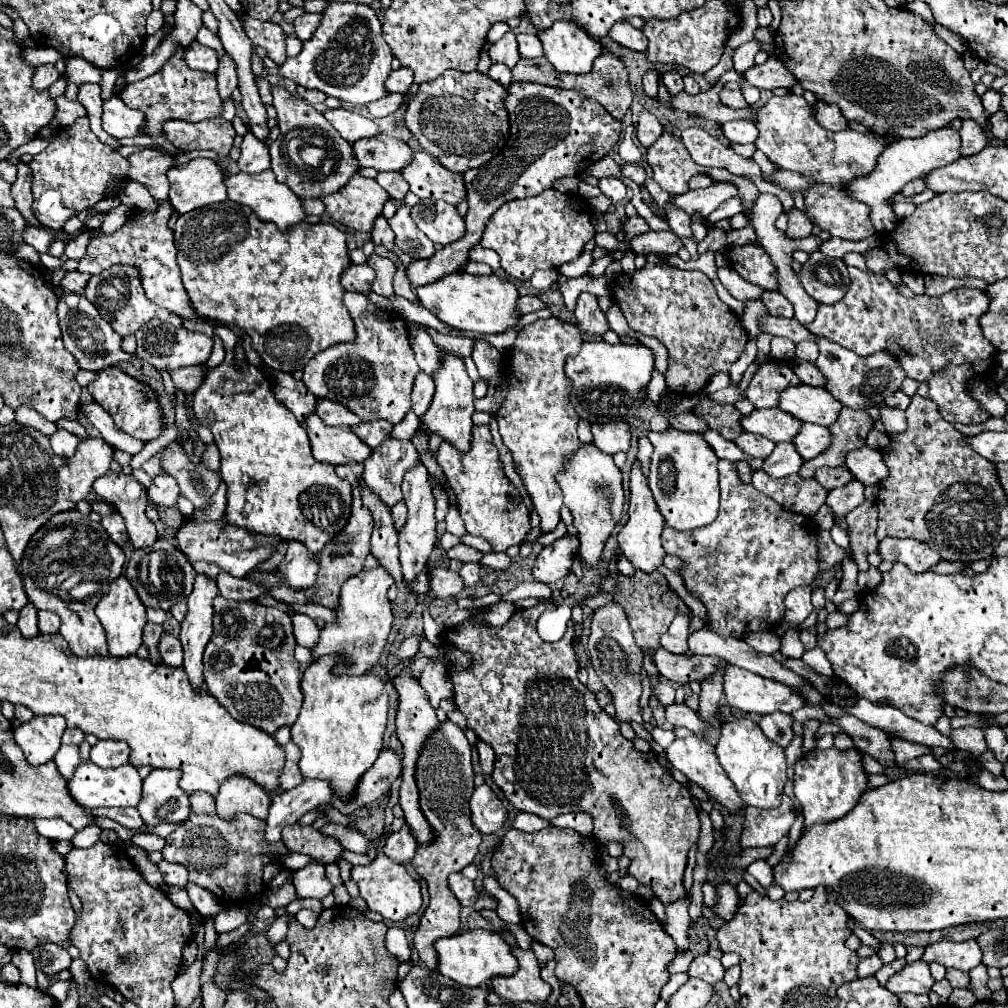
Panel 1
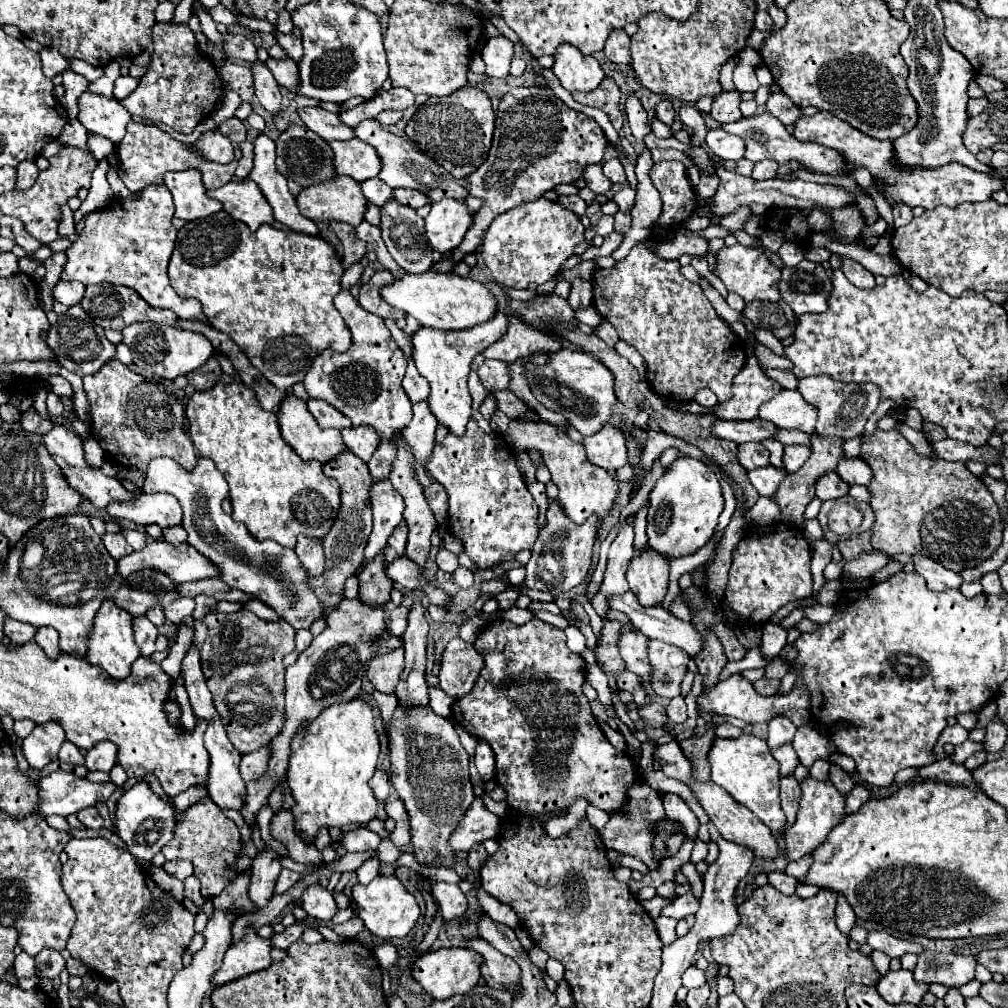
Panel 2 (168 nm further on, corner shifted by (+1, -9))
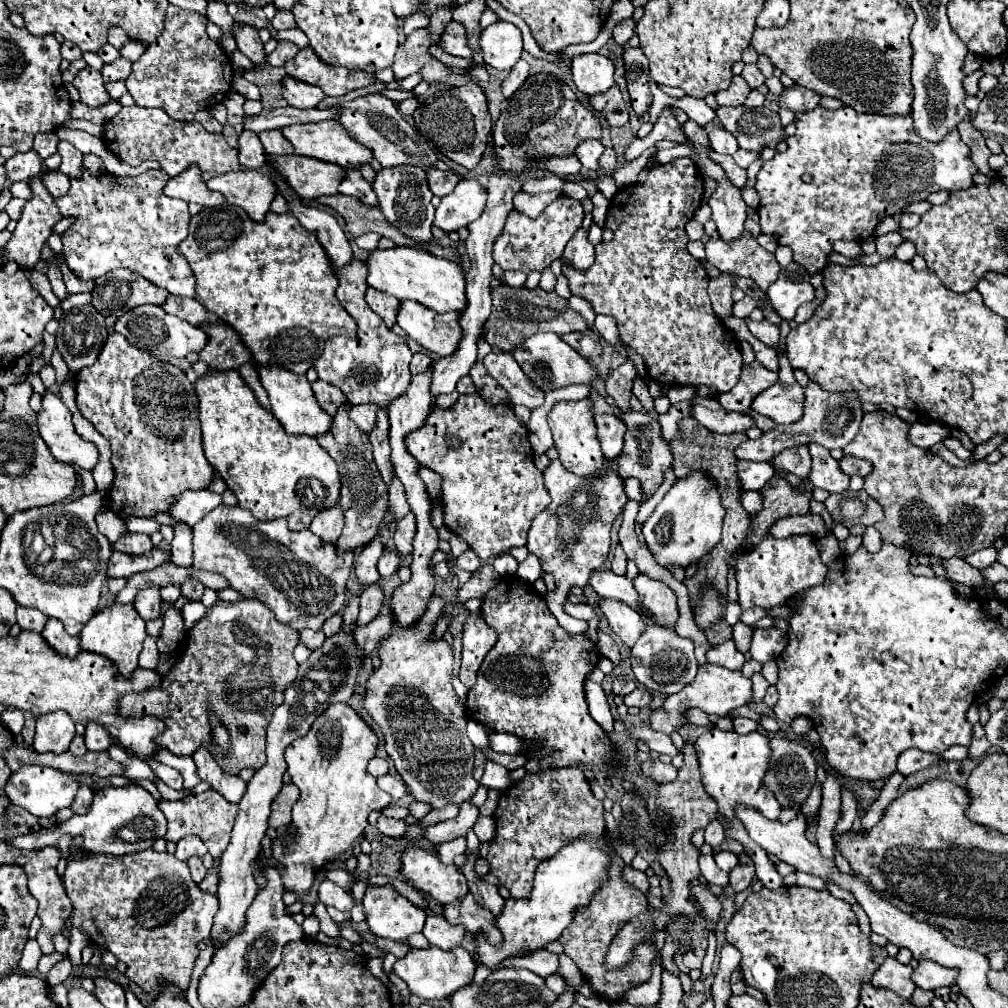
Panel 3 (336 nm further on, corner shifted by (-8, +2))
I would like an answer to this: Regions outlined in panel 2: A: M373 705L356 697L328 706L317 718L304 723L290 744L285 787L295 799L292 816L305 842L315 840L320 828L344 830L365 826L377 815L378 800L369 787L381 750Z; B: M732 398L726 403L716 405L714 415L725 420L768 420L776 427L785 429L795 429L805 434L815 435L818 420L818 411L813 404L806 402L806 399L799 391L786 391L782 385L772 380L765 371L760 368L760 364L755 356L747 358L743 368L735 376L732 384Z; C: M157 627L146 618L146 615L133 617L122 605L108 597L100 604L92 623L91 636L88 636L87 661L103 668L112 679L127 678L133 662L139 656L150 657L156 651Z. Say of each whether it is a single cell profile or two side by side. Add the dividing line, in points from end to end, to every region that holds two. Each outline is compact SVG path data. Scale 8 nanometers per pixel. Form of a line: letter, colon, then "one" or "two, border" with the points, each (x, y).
A: one
B: two, border (783, 389), (768, 399), (758, 409), (758, 418)
C: two, border (134, 617), (132, 620), (133, 639), (142, 655)

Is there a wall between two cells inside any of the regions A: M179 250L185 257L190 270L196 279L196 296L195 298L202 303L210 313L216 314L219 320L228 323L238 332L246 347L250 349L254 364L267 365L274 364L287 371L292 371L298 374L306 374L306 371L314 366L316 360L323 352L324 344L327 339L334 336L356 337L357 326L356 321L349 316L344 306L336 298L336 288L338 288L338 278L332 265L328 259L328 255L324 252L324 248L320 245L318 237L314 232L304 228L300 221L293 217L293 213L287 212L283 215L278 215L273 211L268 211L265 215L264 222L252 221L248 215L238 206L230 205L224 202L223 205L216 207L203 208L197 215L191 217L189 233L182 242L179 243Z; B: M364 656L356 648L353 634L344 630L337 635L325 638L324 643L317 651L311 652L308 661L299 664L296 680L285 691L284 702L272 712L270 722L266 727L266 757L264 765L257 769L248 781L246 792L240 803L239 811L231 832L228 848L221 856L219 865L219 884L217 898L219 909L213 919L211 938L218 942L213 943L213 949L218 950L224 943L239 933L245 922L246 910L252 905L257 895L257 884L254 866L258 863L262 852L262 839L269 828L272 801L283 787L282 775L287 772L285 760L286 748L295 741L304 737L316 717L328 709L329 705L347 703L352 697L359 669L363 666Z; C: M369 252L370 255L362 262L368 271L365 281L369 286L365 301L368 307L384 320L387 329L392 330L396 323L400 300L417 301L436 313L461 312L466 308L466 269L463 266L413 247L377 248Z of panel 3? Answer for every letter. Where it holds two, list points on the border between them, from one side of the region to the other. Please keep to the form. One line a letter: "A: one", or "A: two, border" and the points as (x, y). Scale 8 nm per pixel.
A: one
B: one
C: two, border (368, 286), (391, 294), (399, 300)

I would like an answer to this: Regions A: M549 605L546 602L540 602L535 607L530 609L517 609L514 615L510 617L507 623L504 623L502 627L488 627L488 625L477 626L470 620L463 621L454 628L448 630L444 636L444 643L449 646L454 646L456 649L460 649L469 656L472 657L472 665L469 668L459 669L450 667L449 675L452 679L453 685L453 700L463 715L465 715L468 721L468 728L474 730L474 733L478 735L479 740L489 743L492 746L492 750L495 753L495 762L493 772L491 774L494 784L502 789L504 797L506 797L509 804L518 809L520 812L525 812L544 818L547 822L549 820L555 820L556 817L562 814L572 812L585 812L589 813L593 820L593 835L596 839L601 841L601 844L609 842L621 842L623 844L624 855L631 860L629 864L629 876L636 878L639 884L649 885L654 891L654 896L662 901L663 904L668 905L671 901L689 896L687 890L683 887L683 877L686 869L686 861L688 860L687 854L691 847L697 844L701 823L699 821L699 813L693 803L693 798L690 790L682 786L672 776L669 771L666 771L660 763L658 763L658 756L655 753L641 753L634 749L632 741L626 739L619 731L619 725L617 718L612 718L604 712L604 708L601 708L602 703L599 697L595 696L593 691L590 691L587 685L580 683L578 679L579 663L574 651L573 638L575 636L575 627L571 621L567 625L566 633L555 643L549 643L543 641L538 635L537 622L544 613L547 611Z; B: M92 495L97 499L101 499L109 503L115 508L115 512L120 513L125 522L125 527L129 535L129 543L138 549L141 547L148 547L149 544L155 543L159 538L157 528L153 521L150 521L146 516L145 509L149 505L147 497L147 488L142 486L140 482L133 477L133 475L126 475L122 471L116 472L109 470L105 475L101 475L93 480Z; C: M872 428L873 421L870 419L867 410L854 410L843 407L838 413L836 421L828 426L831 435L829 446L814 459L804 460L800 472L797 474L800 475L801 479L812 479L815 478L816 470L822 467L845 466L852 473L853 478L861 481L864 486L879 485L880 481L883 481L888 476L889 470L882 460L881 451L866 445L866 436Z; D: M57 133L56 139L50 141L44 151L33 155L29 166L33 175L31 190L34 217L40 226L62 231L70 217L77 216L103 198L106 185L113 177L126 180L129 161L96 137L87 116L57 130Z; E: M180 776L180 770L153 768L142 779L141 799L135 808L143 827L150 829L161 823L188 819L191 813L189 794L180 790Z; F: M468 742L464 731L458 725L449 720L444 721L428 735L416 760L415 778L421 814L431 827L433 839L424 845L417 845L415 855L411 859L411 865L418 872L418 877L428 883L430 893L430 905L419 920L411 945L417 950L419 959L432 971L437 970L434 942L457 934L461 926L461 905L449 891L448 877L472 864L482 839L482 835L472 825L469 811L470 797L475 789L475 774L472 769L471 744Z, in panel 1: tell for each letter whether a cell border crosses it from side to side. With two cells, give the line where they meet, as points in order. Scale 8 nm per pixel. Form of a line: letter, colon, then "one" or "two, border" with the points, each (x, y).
A: one
B: one
C: two, border (865, 445), (863, 444), (850, 450), (844, 456), (845, 465)
D: one
E: one
F: one

